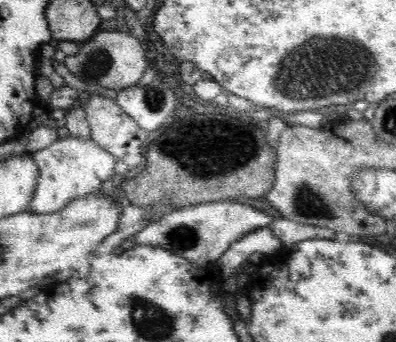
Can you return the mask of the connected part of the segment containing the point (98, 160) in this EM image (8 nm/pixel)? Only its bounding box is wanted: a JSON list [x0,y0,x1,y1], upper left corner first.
[29,136,117,214]

